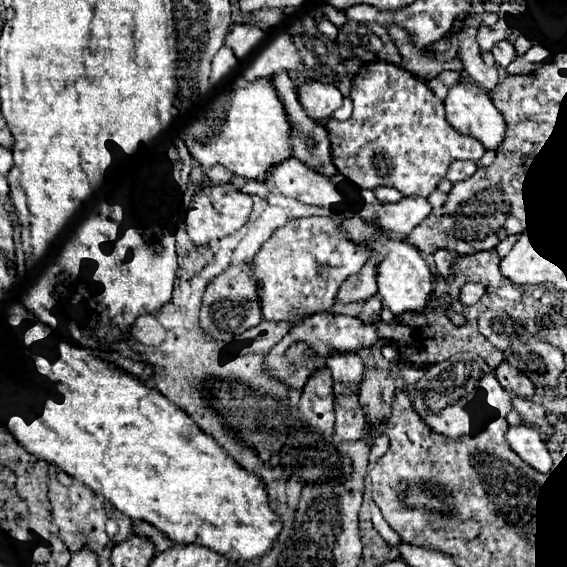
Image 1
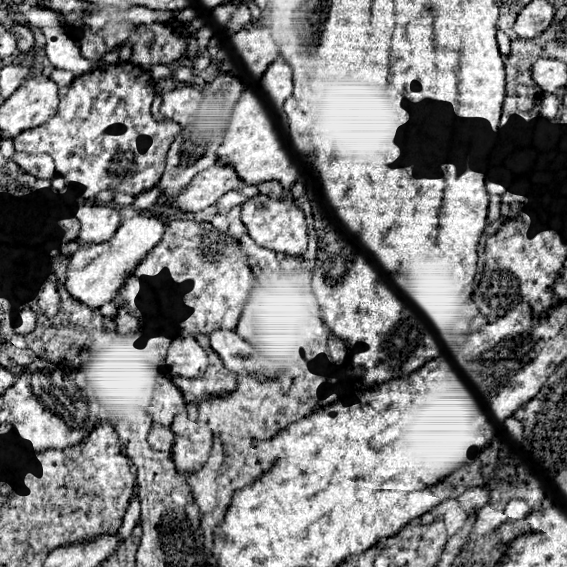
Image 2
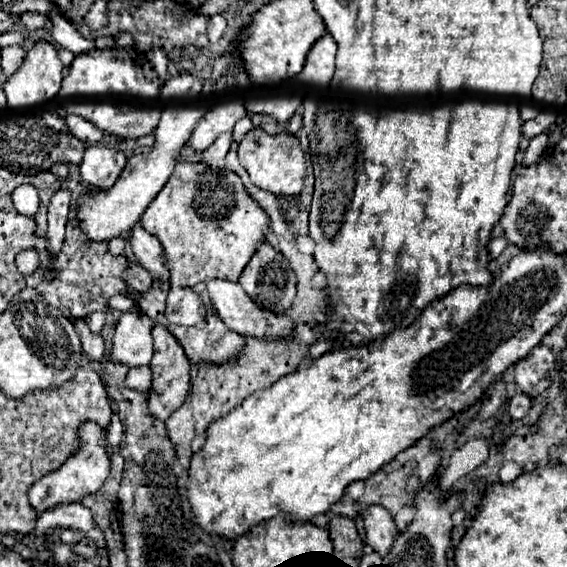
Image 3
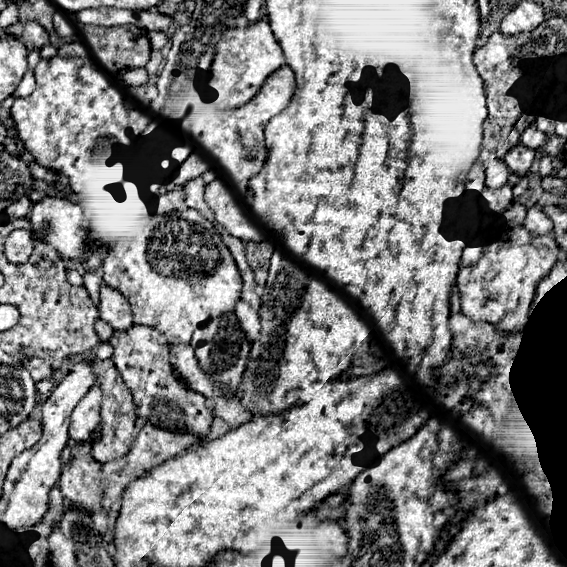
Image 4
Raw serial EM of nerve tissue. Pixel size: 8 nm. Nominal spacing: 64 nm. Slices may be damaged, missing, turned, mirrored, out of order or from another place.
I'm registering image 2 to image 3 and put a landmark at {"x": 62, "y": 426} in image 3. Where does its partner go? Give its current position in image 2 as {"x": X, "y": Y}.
{"x": 82, "y": 490}

